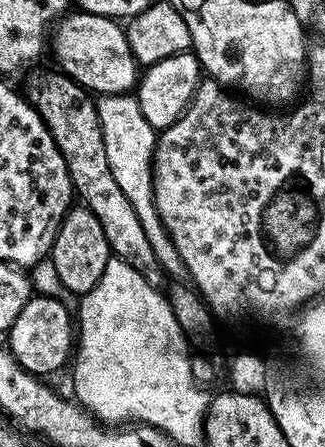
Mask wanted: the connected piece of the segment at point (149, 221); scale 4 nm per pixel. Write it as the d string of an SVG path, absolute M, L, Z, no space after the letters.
M108 93L102 95L97 101L100 130L103 131L103 146L107 155L107 164L111 167L111 174L115 182L121 187L128 202L134 207L146 231L147 242L151 250L155 250L155 258L159 258L159 266L170 281L179 284L189 284L189 271L167 230L161 224L159 210L153 202L153 184L151 179L153 150L156 144L157 132L153 129L143 112L139 109L138 100L130 93Z

